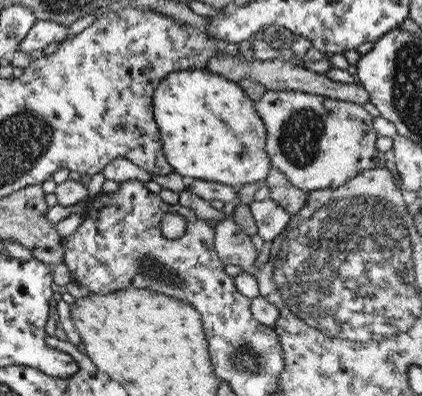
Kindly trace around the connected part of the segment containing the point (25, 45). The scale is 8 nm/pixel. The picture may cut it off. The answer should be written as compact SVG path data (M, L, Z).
M39 20L20 39L18 50L28 53L32 50L42 50L50 42L56 42L60 45L66 38L68 38L66 26L50 20Z

